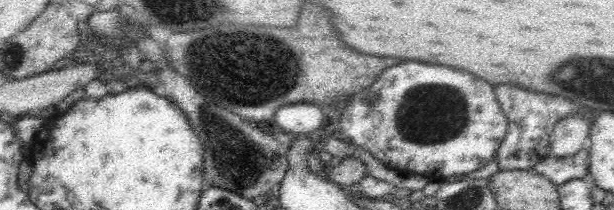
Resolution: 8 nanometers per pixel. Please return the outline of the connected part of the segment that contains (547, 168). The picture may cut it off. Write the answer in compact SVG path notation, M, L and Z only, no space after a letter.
M587 145L579 153L567 157L556 157L550 154L543 159L538 159L534 170L550 179L556 186L560 186L569 180L587 175L587 155L589 155Z

